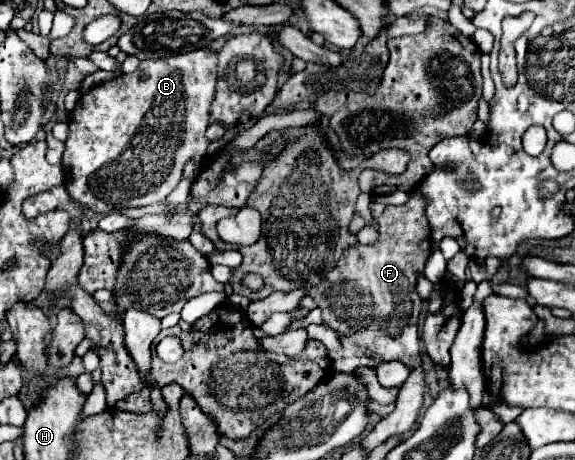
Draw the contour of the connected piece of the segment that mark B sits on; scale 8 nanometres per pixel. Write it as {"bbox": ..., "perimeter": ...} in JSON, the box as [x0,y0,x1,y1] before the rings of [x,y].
{"bbox":[62,49,218,213],"perimeter":[[[198,49],[198,51],[190,51],[190,53],[182,53],[182,55],[174,55],[168,59],[146,59],[140,61],[140,67],[130,73],[130,75],[122,75],[118,81],[110,81],[110,83],[100,83],[96,87],[92,87],[86,95],[80,95],[74,111],[70,113],[70,135],[66,141],[66,149],[62,155],[62,171],[64,171],[64,185],[68,189],[68,193],[72,195],[72,199],[88,205],[92,211],[98,213],[108,213],[110,209],[126,209],[126,207],[144,207],[144,205],[154,205],[154,203],[164,203],[166,197],[174,191],[174,187],[180,183],[182,179],[182,169],[186,165],[186,161],[190,161],[196,153],[204,155],[210,141],[206,139],[206,127],[210,125],[210,105],[214,101],[214,91],[216,91],[216,77],[218,77],[218,53],[216,51],[208,51],[208,49]]]}

